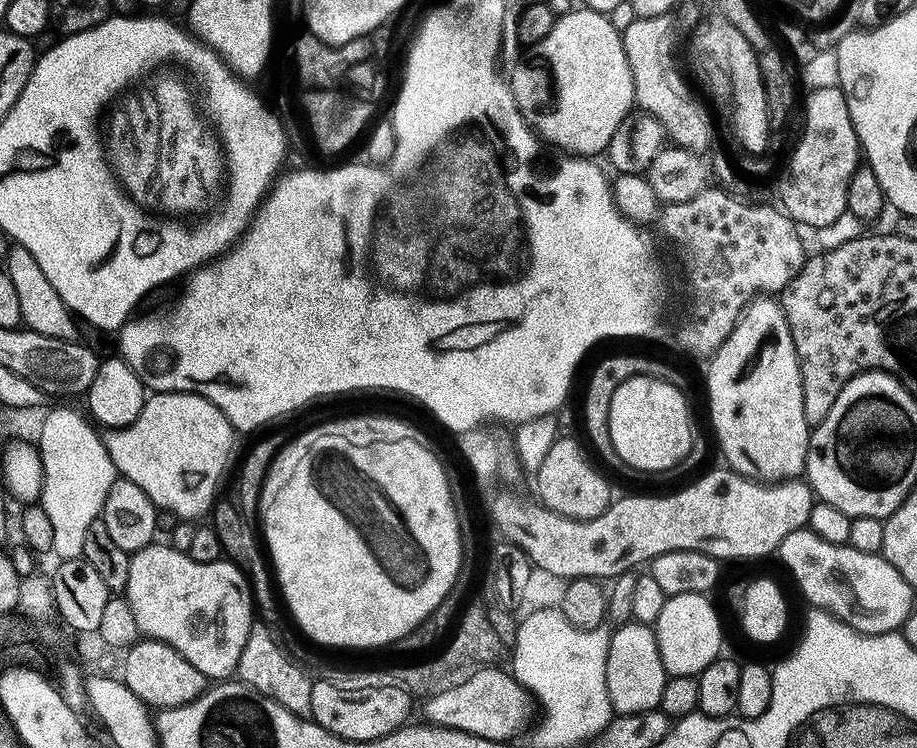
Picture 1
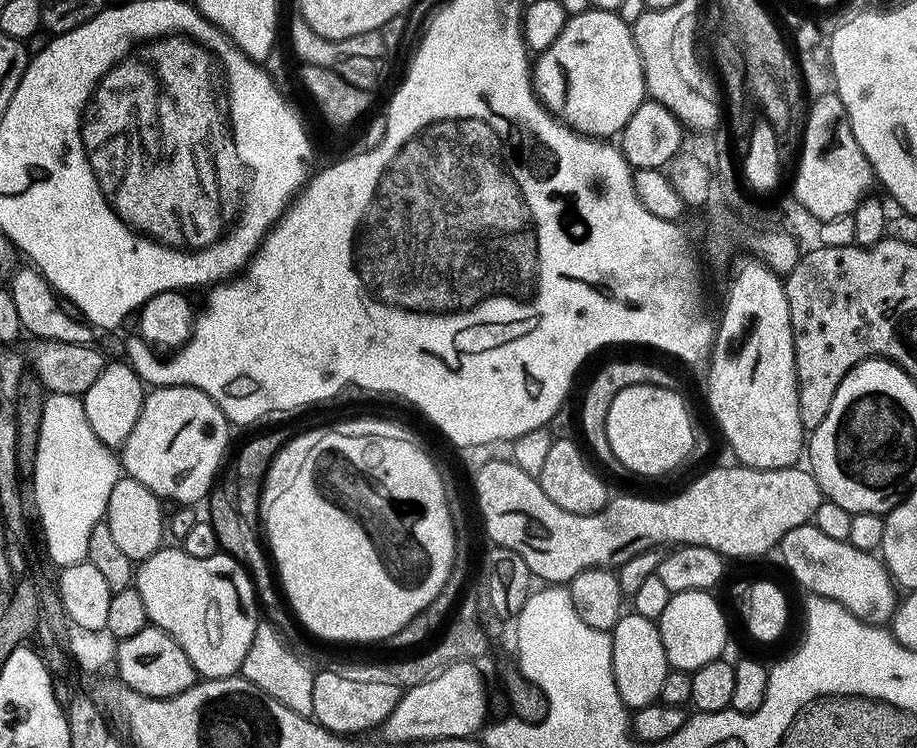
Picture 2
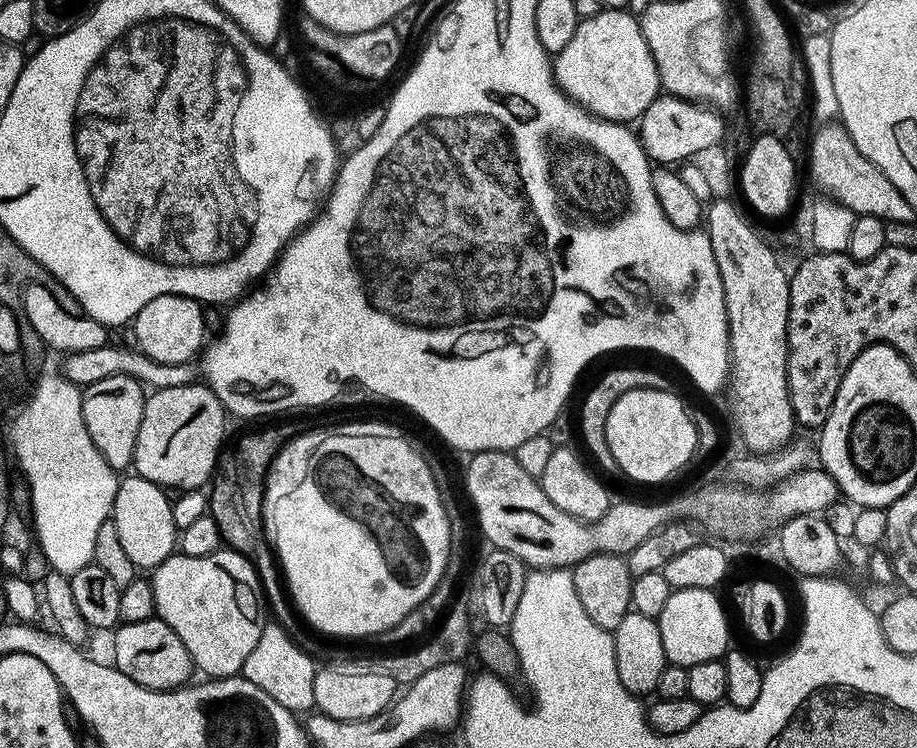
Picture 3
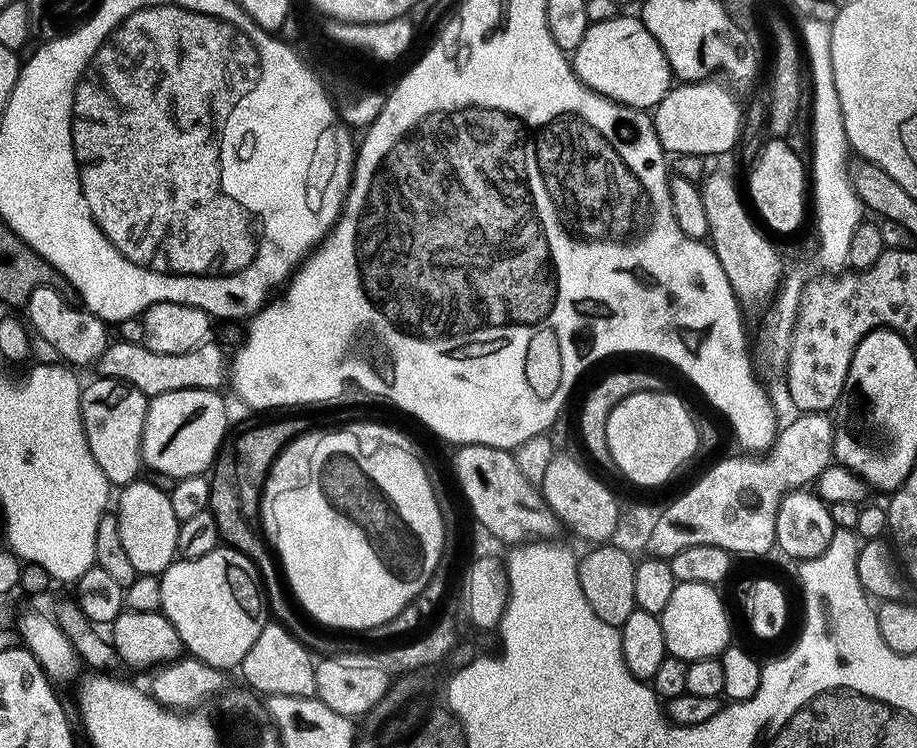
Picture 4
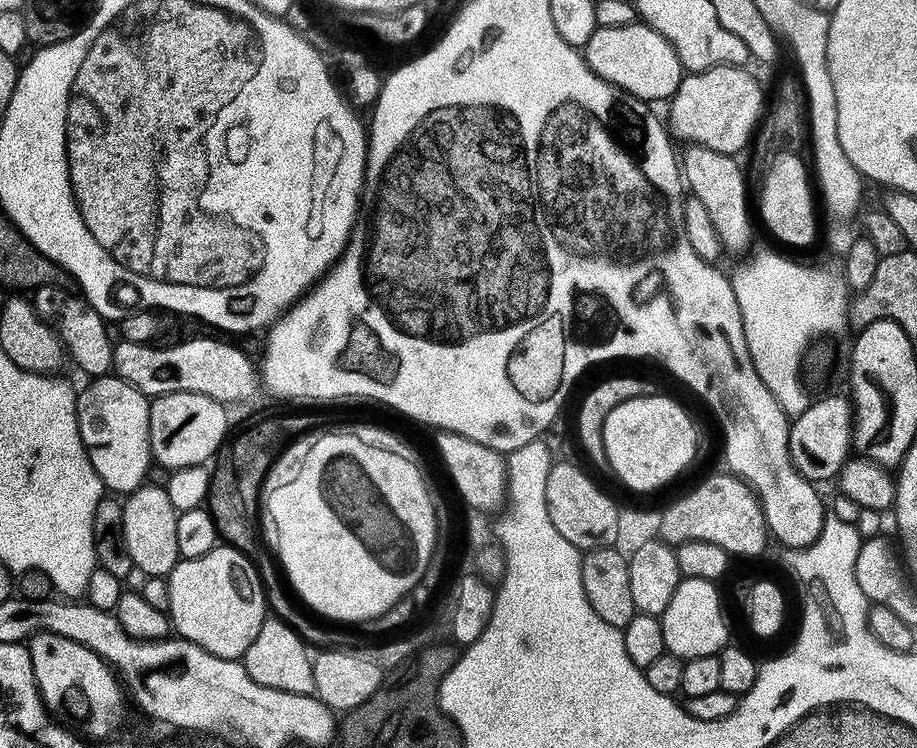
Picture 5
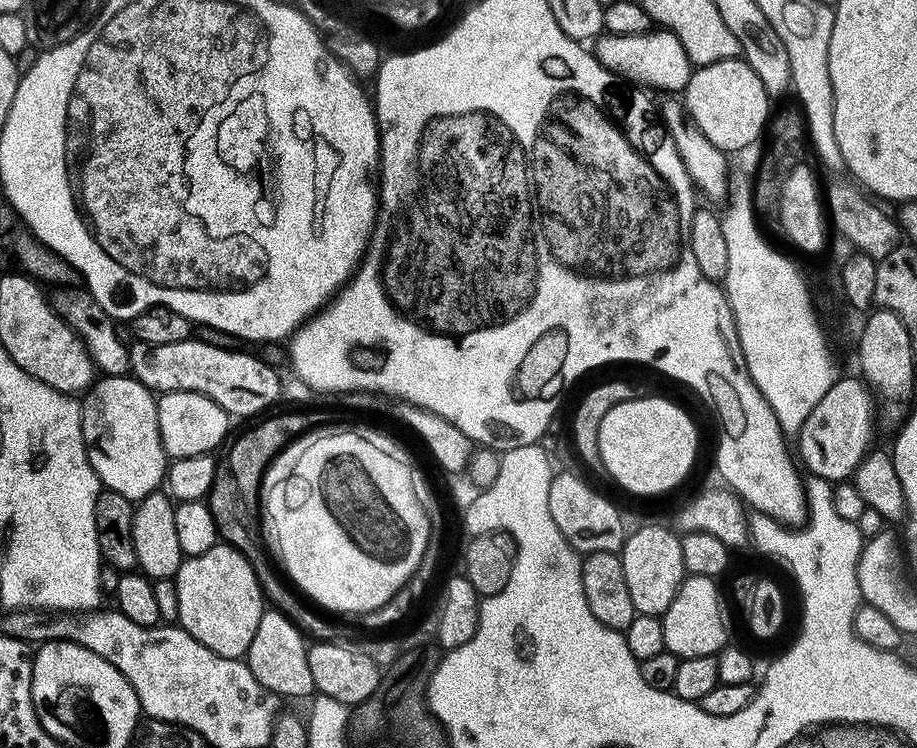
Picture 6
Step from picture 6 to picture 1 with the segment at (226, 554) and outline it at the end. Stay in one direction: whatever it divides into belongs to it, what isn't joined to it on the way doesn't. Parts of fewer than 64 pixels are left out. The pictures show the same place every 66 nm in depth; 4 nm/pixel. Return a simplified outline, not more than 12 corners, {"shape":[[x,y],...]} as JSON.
{"shape":[[131,553],[139,635],[227,681],[254,623],[228,558]]}

